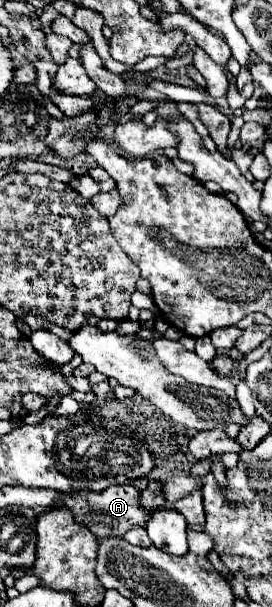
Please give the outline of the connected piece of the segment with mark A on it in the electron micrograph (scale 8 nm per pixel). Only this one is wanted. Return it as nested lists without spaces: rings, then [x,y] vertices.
[[[111,485],[111,487],[103,489],[101,493],[81,491],[75,495],[67,495],[63,499],[63,505],[69,507],[73,511],[75,519],[79,519],[79,523],[89,527],[97,537],[109,537],[111,533],[119,535],[119,533],[125,533],[133,525],[143,527],[145,521],[149,519],[149,511],[139,507],[139,491],[131,485]]]

